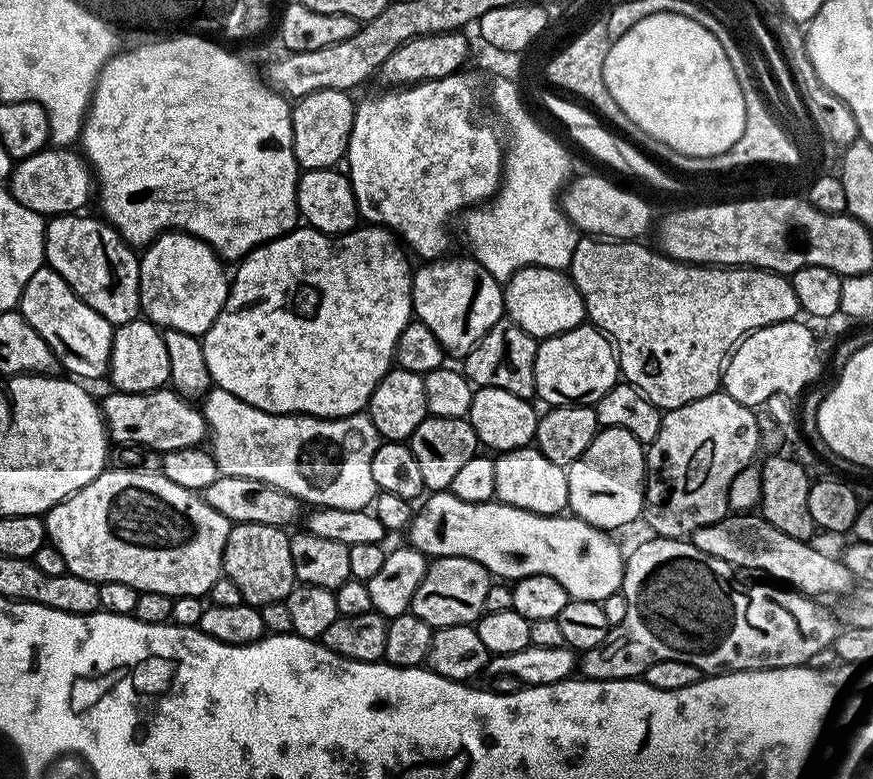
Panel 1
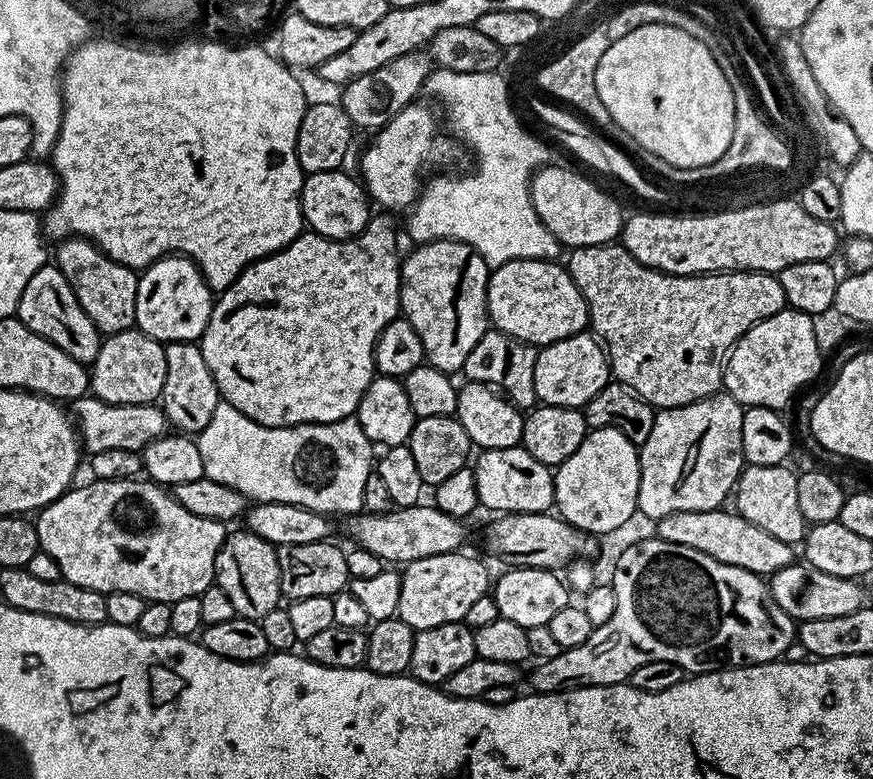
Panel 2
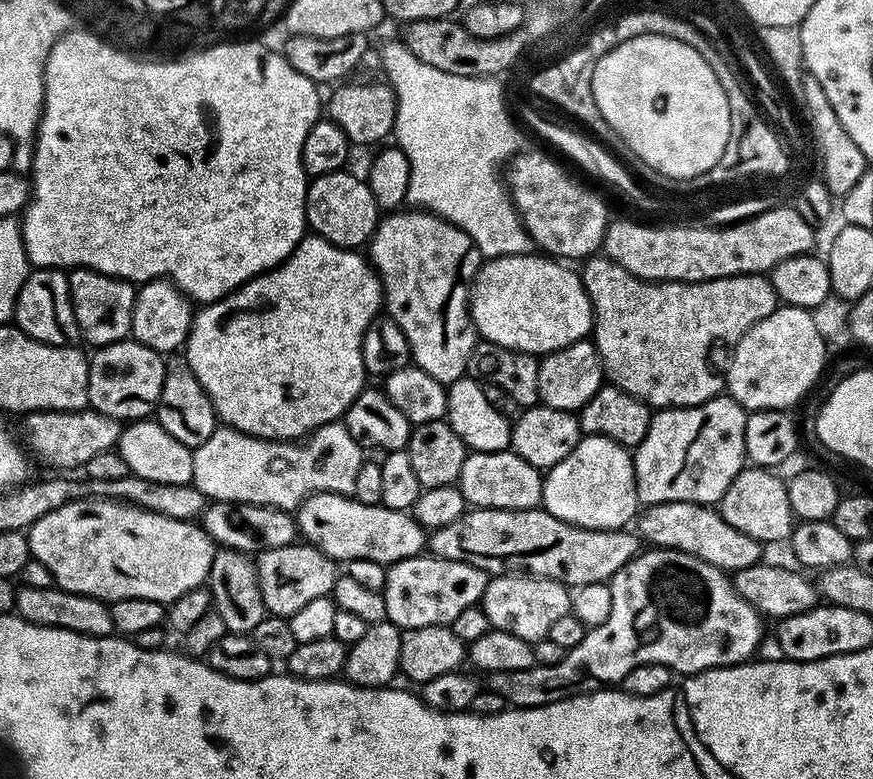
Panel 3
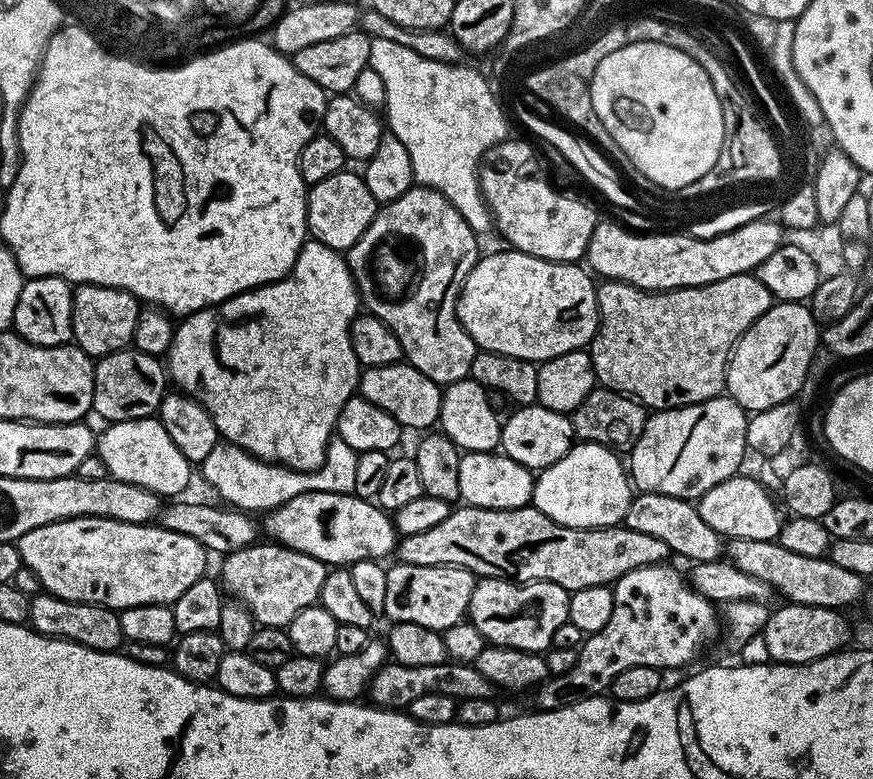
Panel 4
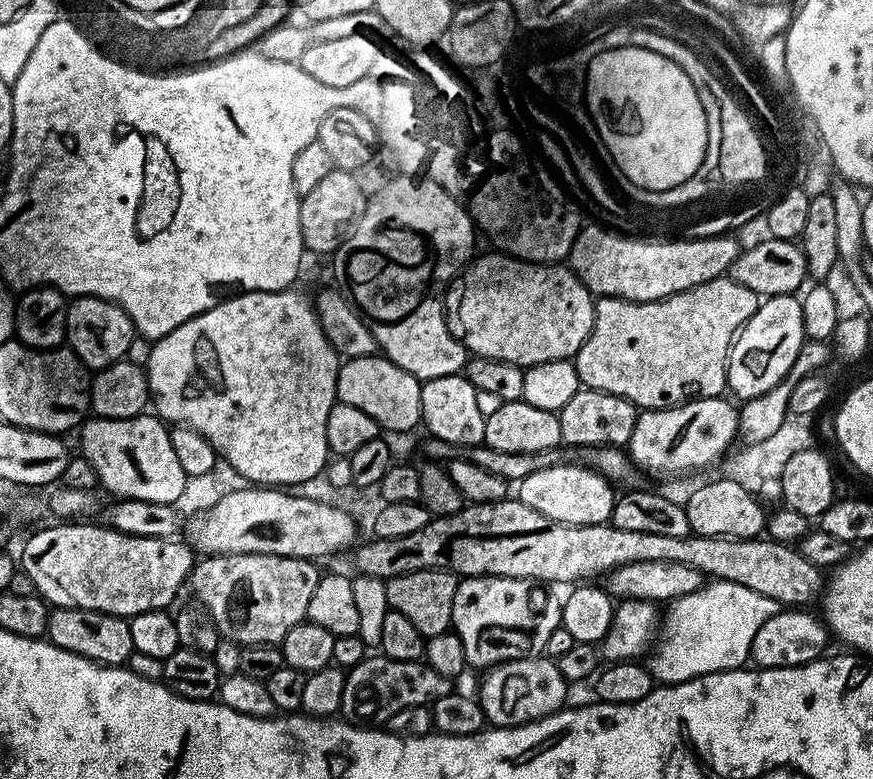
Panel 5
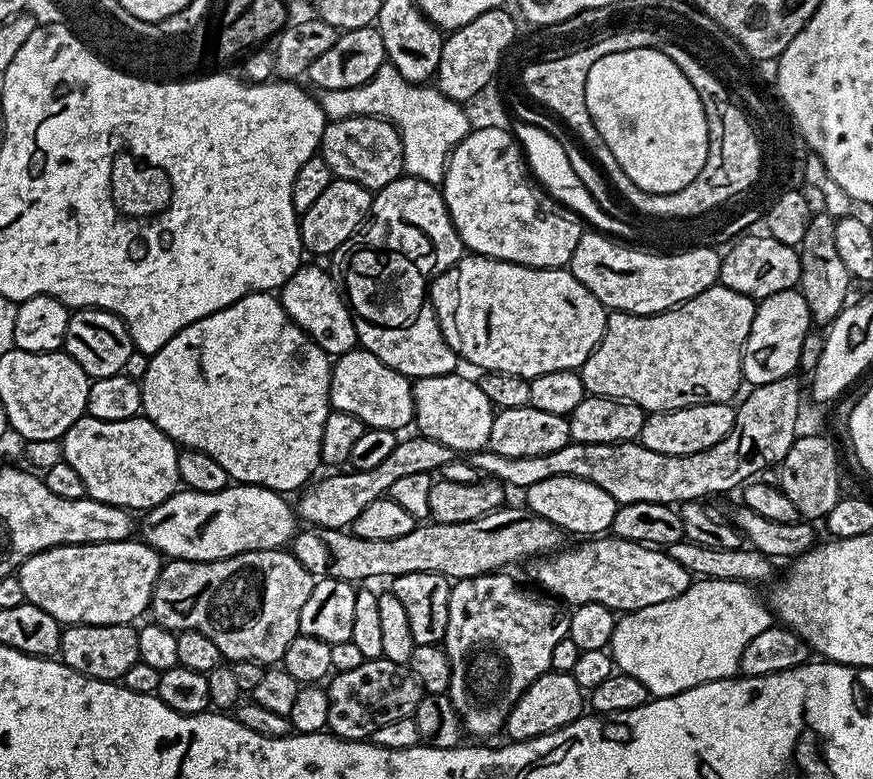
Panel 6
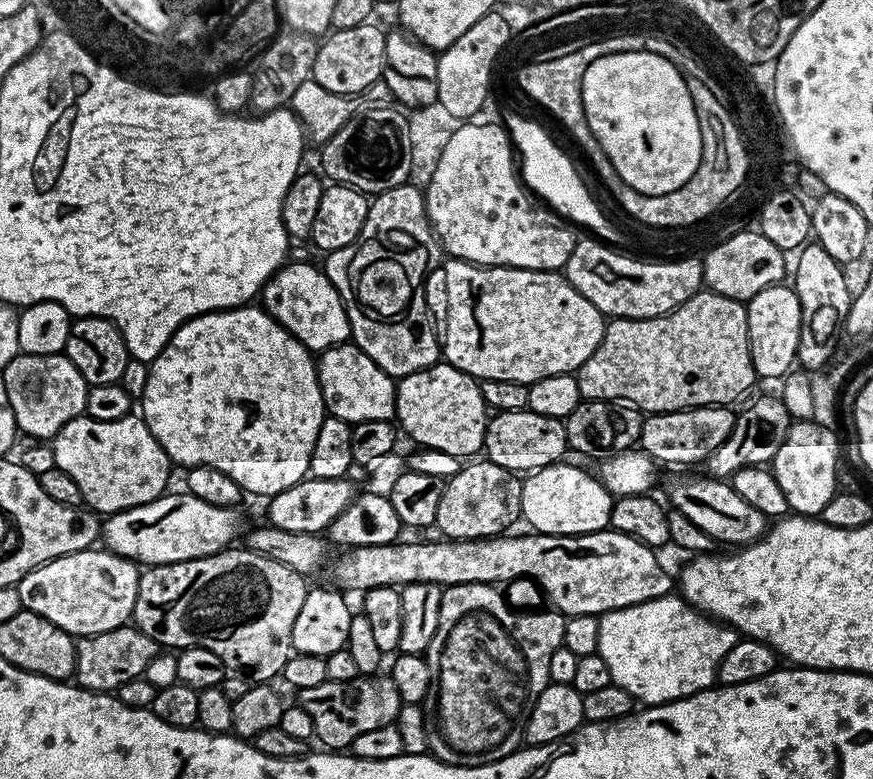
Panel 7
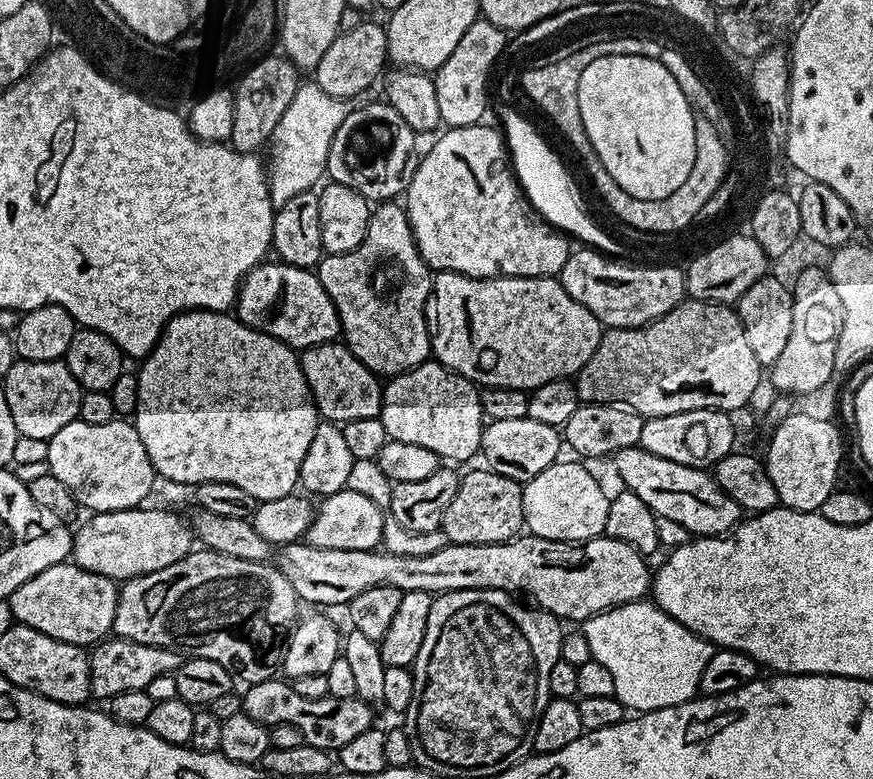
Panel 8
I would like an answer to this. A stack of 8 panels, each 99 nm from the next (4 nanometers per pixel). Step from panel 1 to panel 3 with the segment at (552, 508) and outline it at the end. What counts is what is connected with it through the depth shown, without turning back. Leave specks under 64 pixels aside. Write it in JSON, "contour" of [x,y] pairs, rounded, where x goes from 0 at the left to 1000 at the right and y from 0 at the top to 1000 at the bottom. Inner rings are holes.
{"contour":[[[537,579],[534,593],[529,593],[529,608],[525,625],[532,635],[533,648],[541,652],[574,652],[575,655],[603,655],[620,651],[623,639],[623,611],[620,602],[607,598],[591,580],[543,580]]]}

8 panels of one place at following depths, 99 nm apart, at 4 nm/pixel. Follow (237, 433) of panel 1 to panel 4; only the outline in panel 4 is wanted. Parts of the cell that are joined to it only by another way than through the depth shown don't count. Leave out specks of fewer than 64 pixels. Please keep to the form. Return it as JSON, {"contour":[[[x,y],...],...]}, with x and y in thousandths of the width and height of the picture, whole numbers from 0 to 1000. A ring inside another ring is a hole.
{"contour":[[[388,562],[376,566],[369,598],[357,606],[342,606],[336,601],[326,601],[323,596],[307,596],[260,567],[249,567],[245,578],[241,578],[241,583],[236,583],[231,593],[234,616],[253,637],[251,641],[258,648],[274,652],[285,660],[305,660],[313,652],[332,644],[332,639],[341,639],[341,634],[352,632],[403,634],[409,598],[410,583]]]}

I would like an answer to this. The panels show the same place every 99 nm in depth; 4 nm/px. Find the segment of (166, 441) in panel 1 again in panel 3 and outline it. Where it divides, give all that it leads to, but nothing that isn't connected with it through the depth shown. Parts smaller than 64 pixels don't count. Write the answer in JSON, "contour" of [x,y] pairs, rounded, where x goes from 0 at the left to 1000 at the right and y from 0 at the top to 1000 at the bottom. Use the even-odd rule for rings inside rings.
{"contour":[[[104,526],[34,529],[26,535],[26,539],[26,574],[31,576],[40,594],[42,591],[44,594],[52,596],[55,601],[64,601],[60,603],[95,602],[96,596],[103,593],[103,587],[108,583],[117,583],[117,578],[133,575],[136,571],[140,553],[139,540]]]}

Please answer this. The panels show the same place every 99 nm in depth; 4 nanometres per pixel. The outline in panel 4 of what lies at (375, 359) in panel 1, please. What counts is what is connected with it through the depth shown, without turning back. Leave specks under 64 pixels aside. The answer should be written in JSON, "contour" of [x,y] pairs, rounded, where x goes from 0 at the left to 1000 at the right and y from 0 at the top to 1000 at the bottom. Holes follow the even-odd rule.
{"contour":[[[352,307],[337,336],[323,359],[312,365],[301,365],[299,370],[288,370],[284,375],[274,375],[253,390],[244,390],[242,395],[233,395],[229,401],[221,401],[212,406],[200,417],[197,429],[197,443],[190,453],[190,478],[196,492],[205,502],[220,508],[245,537],[249,556],[260,569],[273,573],[278,580],[286,582],[294,591],[302,591],[307,596],[323,596],[326,601],[336,601],[342,606],[357,606],[367,601],[371,584],[376,576],[376,566],[381,564],[387,542],[387,531],[392,521],[396,521],[399,512],[409,502],[412,492],[415,470],[405,454],[403,443],[403,413],[414,399],[412,376],[408,372],[408,363],[399,345],[399,335],[391,325],[378,316],[360,307]]]}

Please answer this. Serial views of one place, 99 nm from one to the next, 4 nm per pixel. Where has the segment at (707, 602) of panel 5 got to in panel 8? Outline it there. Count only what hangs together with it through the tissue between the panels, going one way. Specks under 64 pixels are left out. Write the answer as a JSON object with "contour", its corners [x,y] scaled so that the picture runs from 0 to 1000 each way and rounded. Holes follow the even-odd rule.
{"contour":[[[741,769],[727,770],[686,786],[684,791],[668,797],[667,810],[676,829],[679,847],[690,850],[690,855],[694,855],[694,860],[699,860],[700,868],[703,869],[703,893],[708,896],[708,901],[715,904],[716,910],[737,917],[798,897],[804,860],[809,860],[809,850],[813,850],[818,829],[809,819],[786,809],[781,798],[767,793],[767,788],[763,788],[749,773],[743,773]]]}

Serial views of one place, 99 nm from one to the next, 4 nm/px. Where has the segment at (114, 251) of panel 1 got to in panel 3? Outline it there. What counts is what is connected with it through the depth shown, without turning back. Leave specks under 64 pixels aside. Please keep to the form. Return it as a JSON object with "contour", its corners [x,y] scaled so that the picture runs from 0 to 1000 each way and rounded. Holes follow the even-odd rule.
{"contour":[[[84,344],[77,350],[78,368],[82,372],[82,392],[85,393],[85,408],[92,420],[95,440],[105,442],[107,448],[119,447],[136,436],[148,435],[153,408],[153,388],[156,386],[157,366],[150,359],[136,359],[129,354],[123,354],[116,349],[109,349],[102,344]]]}

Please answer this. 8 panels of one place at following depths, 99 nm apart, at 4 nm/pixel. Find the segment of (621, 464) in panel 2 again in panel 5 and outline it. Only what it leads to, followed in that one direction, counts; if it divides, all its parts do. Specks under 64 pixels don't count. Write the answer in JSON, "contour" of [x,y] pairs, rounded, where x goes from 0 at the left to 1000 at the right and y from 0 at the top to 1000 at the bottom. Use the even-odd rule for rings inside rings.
{"contour":[[[636,594],[630,601],[622,601],[604,611],[598,617],[598,641],[612,655],[625,660],[625,665],[635,665],[645,673],[695,673],[701,666],[701,656],[708,641],[701,633],[702,623],[688,611],[682,601],[664,596]]]}

